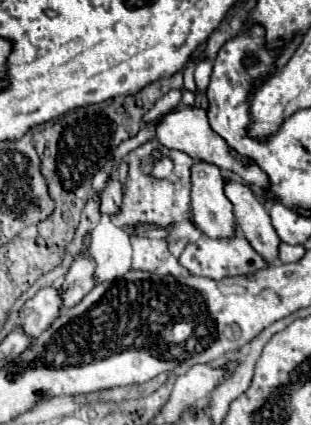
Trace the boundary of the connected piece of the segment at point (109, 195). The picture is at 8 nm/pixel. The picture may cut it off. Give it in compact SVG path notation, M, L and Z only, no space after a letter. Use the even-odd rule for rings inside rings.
M111 174L107 186L105 186L103 192L101 192L101 204L99 204L101 214L107 214L107 216L119 214L121 198L123 198L123 194L121 194L121 184L119 184L119 180L115 178L115 174Z

